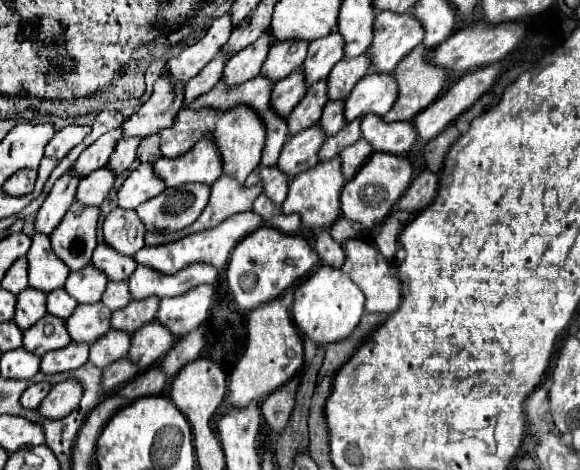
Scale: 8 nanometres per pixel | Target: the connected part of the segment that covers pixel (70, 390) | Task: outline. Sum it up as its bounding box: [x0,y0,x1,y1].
[39,377,83,419]

